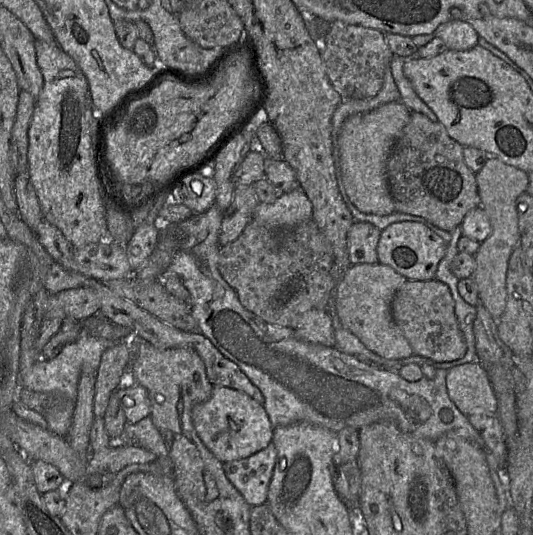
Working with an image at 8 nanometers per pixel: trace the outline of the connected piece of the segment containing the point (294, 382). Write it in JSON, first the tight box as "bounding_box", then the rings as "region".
{"bounding_box":[162,204,509,513],"region":[[[215,204],[210,207],[206,212],[203,214],[194,214],[191,218],[184,220],[179,223],[162,223],[162,224],[168,224],[167,226],[170,226],[169,229],[180,229],[181,233],[185,233],[185,241],[181,245],[179,251],[175,254],[173,261],[167,268],[166,272],[172,272],[178,275],[184,286],[188,289],[190,293],[190,307],[192,310],[192,316],[196,320],[198,324],[198,331],[202,333],[206,338],[210,340],[210,342],[228,359],[233,361],[238,367],[246,374],[246,376],[252,381],[254,385],[256,385],[260,391],[262,392],[264,396],[264,408],[266,410],[266,413],[270,419],[271,424],[273,425],[274,428],[277,427],[282,427],[282,426],[288,426],[292,425],[295,423],[309,423],[313,425],[317,425],[323,428],[326,428],[333,432],[334,434],[337,434],[339,431],[341,431],[344,428],[351,427],[356,430],[360,430],[365,426],[371,425],[373,423],[377,422],[391,422],[394,425],[396,425],[402,432],[411,434],[413,436],[419,437],[419,438],[424,438],[428,439],[431,441],[436,441],[439,439],[443,434],[448,433],[448,432],[455,432],[458,435],[466,438],[467,440],[471,441],[478,447],[482,448],[485,451],[486,454],[486,460],[487,464],[489,467],[489,472],[491,479],[493,481],[493,484],[495,486],[495,491],[498,495],[499,499],[499,507],[500,511],[503,513],[505,512],[509,507],[508,507],[508,501],[506,494],[503,490],[503,483],[501,478],[499,477],[499,463],[496,460],[496,458],[490,454],[487,453],[484,447],[482,446],[482,439],[479,435],[479,433],[474,429],[472,424],[470,423],[468,419],[468,415],[465,415],[462,413],[456,405],[451,401],[451,399],[448,396],[448,391],[447,391],[447,386],[446,386],[446,376],[448,373],[447,369],[442,369],[442,368],[437,368],[435,369],[435,375],[433,378],[427,378],[426,376],[423,376],[421,379],[417,381],[407,381],[403,379],[398,372],[393,372],[389,369],[386,369],[384,367],[378,366],[373,362],[368,362],[365,361],[361,358],[355,357],[353,355],[349,355],[346,353],[343,353],[339,351],[335,347],[327,347],[321,344],[316,344],[316,343],[310,343],[303,341],[299,339],[298,337],[295,336],[294,334],[294,329],[289,328],[289,327],[283,327],[283,326],[277,326],[273,325],[270,323],[265,322],[252,312],[248,311],[245,309],[242,304],[239,301],[239,298],[237,296],[237,293],[233,288],[230,287],[230,285],[225,281],[223,276],[220,273],[219,270],[219,251],[221,249],[221,245],[219,243],[219,232],[221,229],[221,223],[222,223],[222,218],[224,216],[224,212],[222,212]]]}

